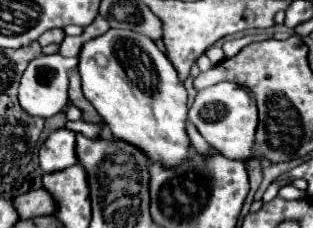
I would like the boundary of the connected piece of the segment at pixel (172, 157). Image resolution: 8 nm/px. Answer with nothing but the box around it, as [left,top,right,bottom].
[78,28,192,166]

